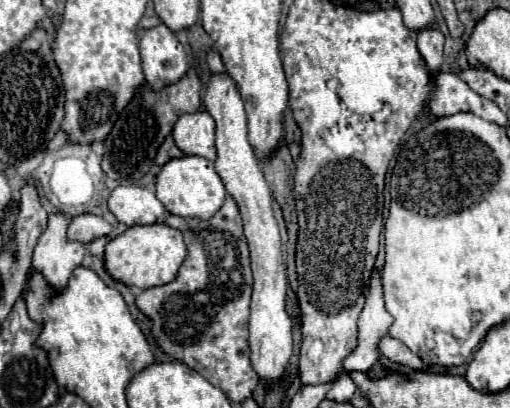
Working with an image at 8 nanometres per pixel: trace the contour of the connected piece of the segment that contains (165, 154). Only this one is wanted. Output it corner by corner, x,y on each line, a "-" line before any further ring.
167,136
167,140
159,146
159,152
157,152
157,156
155,156
155,164
163,166
165,162
169,162
169,160
173,160
173,158
181,158
181,156
183,156
183,152
175,146
173,138

